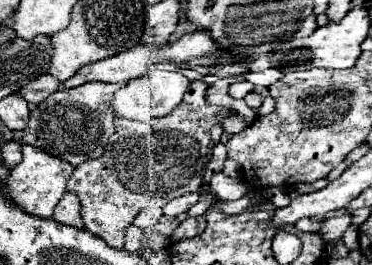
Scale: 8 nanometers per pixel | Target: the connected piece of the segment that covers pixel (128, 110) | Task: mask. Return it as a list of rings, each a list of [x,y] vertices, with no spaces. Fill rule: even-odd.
[[[153,69],[151,73],[147,73],[143,77],[137,77],[137,79],[131,79],[125,87],[121,87],[119,91],[115,91],[111,107],[113,107],[113,111],[115,111],[117,117],[137,119],[134,121],[147,123],[149,127],[153,127],[157,131],[157,129],[163,129],[165,125],[175,123],[175,107],[181,103],[187,87],[189,87],[189,81],[181,73]]]

